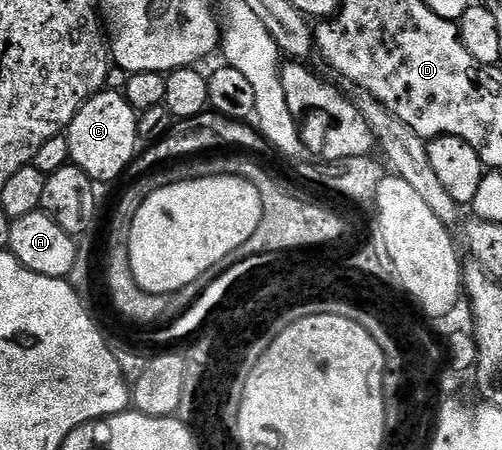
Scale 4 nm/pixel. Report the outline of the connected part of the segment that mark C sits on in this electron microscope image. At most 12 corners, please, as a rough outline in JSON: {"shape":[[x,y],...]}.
{"shape":[[125,93],[93,94],[65,131],[70,160],[114,182],[140,146]]}

